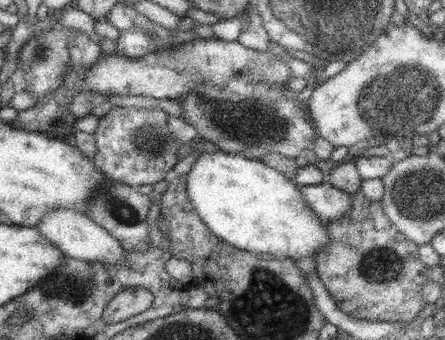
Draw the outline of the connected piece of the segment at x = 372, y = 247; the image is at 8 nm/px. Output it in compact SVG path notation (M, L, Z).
M357 191L350 193L351 208L349 213L345 214L340 220L326 221L327 233L329 234L328 245L322 246L320 251L314 253L314 260L316 266L316 273L322 285L326 288L328 295L335 300L336 305L345 314L370 322L400 322L409 323L418 313L423 309L424 302L422 302L422 287L428 281L428 266L425 266L418 258L418 245L407 240L406 237L398 232L398 229L386 218L386 215L381 209L379 201L368 200L361 192Z

